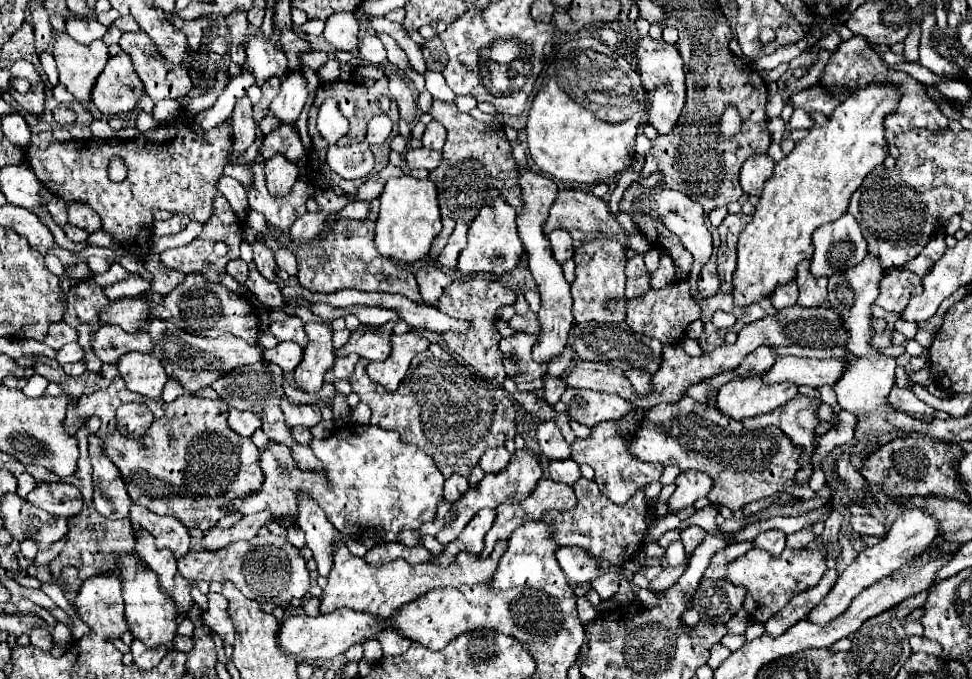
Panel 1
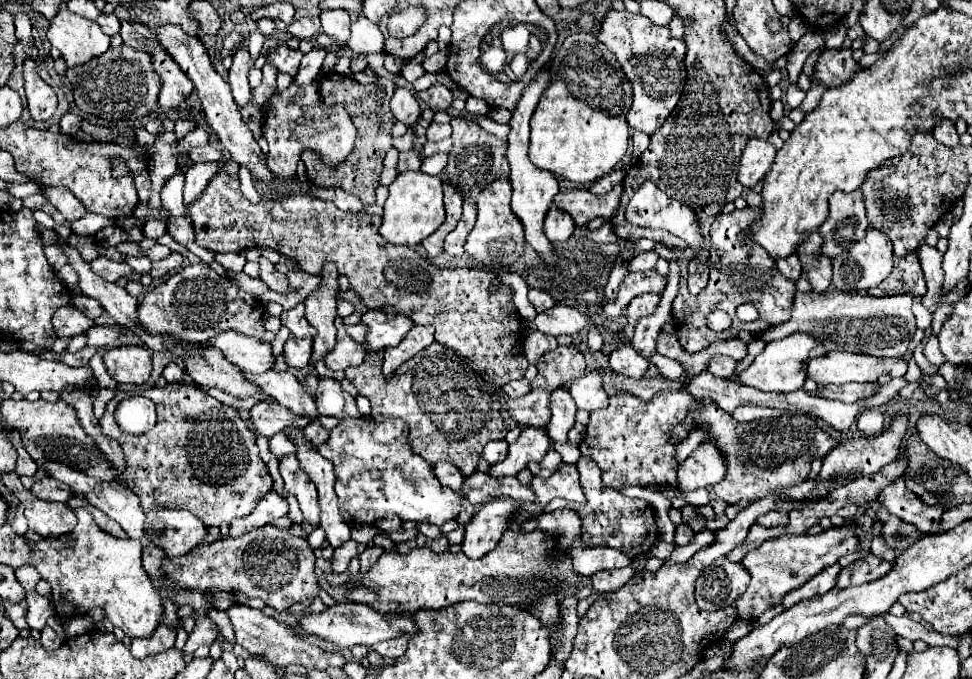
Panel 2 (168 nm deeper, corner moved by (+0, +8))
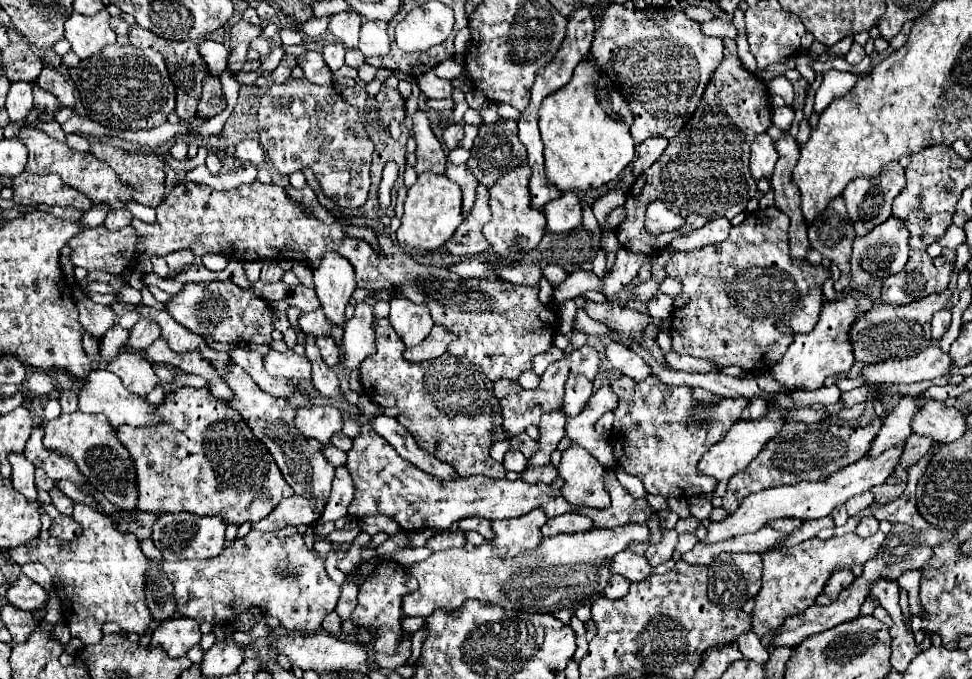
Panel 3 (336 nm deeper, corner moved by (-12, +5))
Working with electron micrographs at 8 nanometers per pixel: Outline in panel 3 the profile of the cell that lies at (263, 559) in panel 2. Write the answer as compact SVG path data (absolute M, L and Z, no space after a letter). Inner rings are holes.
M286 526L274 532L250 530L248 536L234 540L230 546L222 550L222 554L210 560L182 560L182 562L164 562L162 570L170 578L174 586L174 598L178 606L178 614L186 618L194 618L198 622L222 624L234 620L240 612L250 606L260 606L266 614L280 620L280 624L290 632L312 634L322 624L324 616L336 608L340 598L340 586L336 586L326 574L324 560L306 546L304 536L294 526Z

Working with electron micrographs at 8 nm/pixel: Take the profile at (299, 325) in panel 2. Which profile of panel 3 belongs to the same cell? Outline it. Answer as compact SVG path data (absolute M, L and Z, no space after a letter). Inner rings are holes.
M314 310L314 312L310 312L310 314L308 314L308 312L306 312L306 314L300 314L298 326L300 326L306 334L310 334L310 336L314 336L314 338L332 336L336 344L340 344L342 334L344 334L342 328L338 328L338 326L334 326L334 324L330 324L330 322L326 320L326 316L324 316L322 310Z

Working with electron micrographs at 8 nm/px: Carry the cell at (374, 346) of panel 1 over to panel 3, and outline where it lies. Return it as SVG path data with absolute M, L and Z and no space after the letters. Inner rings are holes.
M406 298L390 300L388 320L406 348L418 346L430 334L430 330L434 326L434 322L428 314L428 308L422 304L414 304Z

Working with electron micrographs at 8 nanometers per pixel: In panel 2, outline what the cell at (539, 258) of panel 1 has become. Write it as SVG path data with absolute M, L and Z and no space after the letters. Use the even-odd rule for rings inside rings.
M542 67L538 71L538 75L528 83L528 87L524 89L516 109L512 111L512 119L508 123L510 127L510 133L508 133L508 161L510 161L510 167L512 167L512 173L510 173L510 183L512 183L512 189L514 189L514 195L512 195L512 211L514 215L522 221L524 225L524 233L526 233L526 241L544 257L546 265L550 269L556 269L556 255L552 251L552 245L548 241L548 237L544 235L544 217L546 217L546 211L550 209L552 205L552 199L558 195L558 181L554 175L538 169L532 165L532 161L528 159L528 137L530 137L530 117L536 109L536 103L542 95L542 91L550 85L550 71L546 67Z

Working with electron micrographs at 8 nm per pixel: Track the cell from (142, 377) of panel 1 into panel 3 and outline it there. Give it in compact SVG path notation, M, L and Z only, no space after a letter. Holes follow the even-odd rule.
M120 352L108 364L108 370L120 376L124 386L138 396L146 396L158 384L154 366L140 352Z

